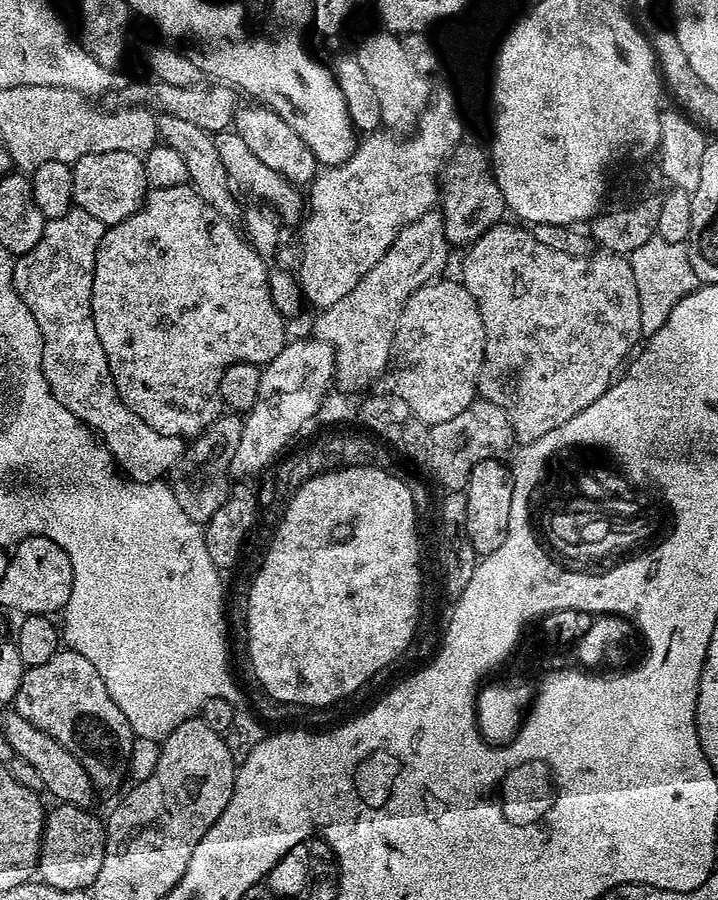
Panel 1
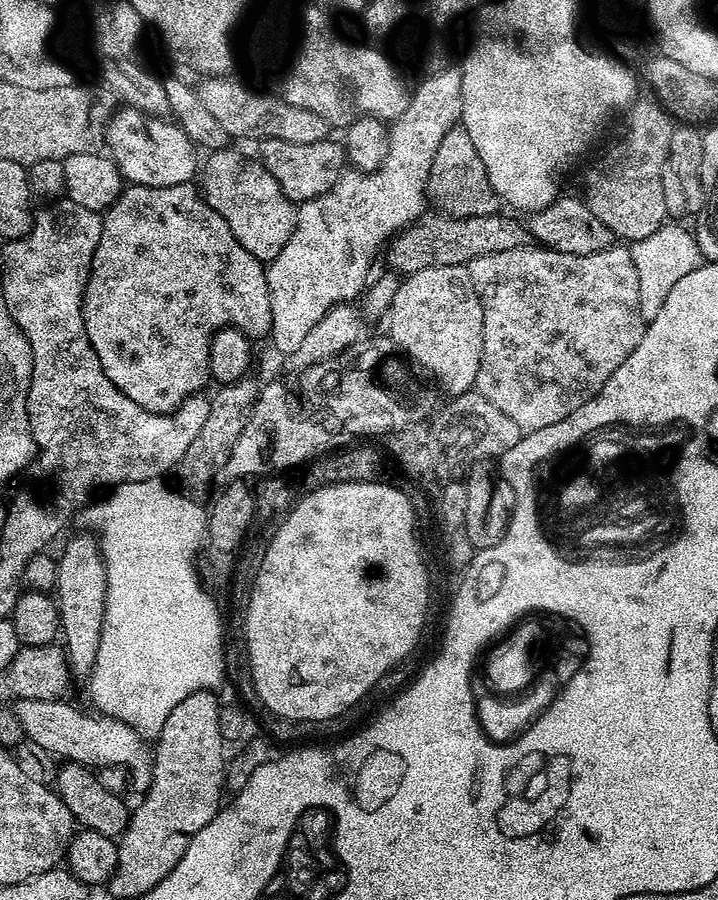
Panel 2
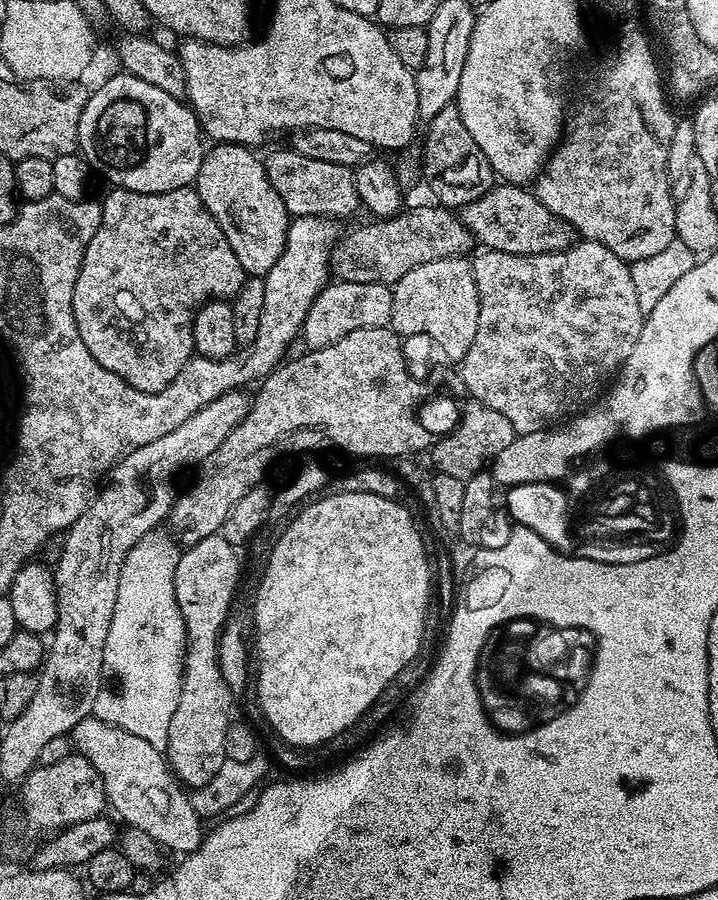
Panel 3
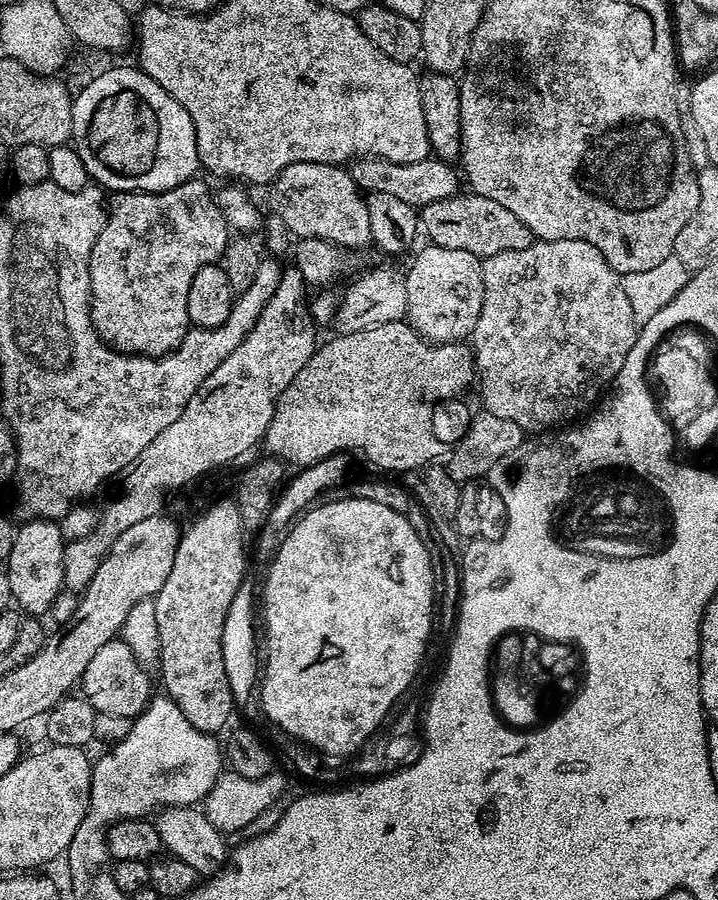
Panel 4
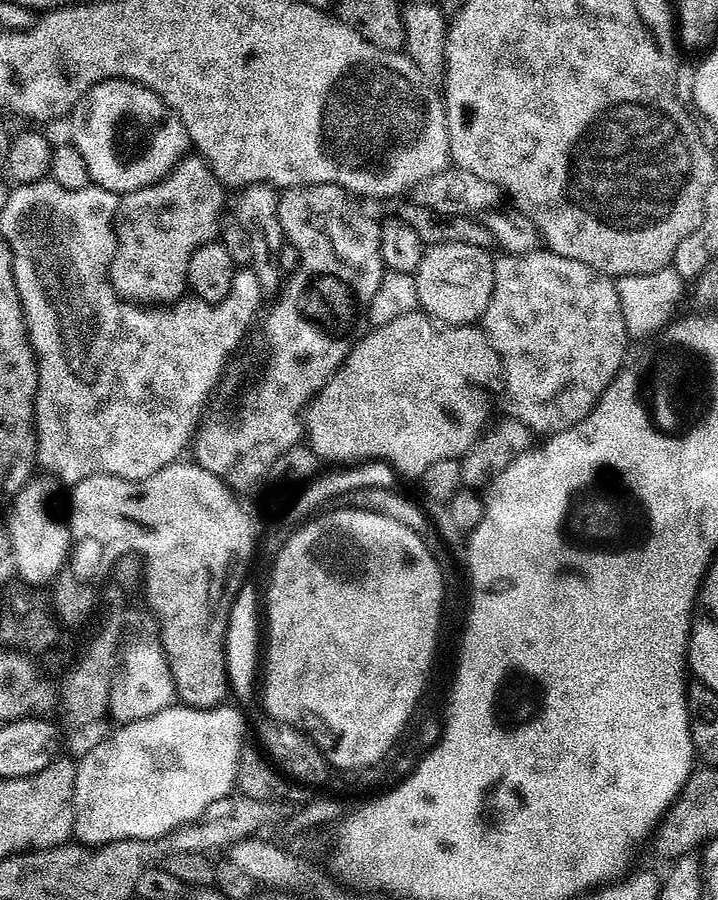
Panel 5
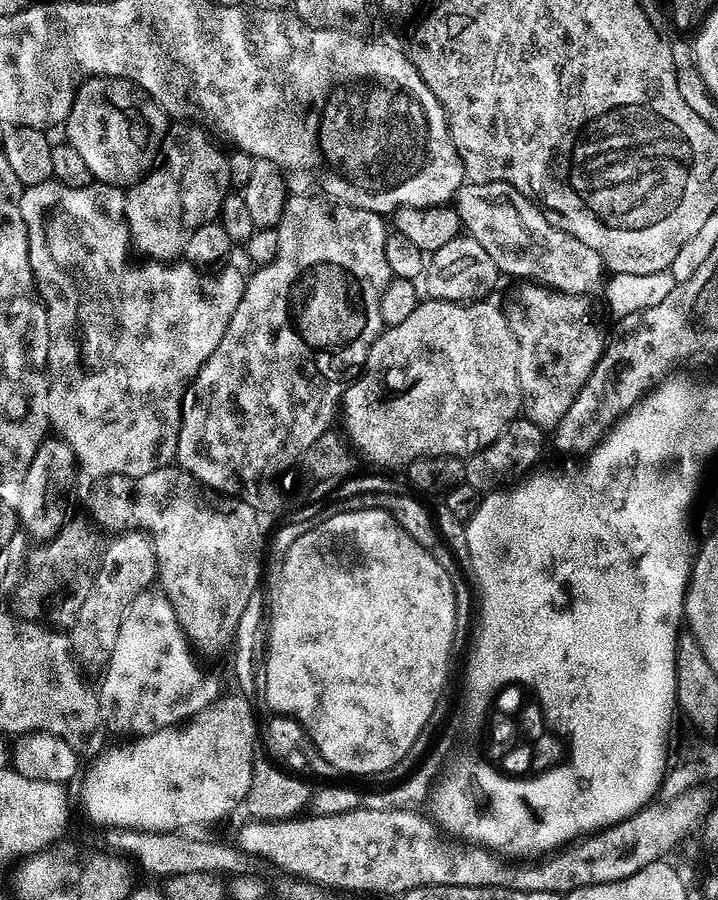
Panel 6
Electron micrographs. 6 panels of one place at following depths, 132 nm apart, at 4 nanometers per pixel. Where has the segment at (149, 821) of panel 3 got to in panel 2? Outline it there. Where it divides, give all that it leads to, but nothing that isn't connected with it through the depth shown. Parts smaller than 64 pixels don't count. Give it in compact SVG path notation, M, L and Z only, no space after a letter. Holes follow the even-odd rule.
M15 699L12 709L22 725L25 739L36 742L53 756L91 768L123 766L132 788L138 794L146 792L152 781L151 747L132 727L103 714L80 712L66 700Z

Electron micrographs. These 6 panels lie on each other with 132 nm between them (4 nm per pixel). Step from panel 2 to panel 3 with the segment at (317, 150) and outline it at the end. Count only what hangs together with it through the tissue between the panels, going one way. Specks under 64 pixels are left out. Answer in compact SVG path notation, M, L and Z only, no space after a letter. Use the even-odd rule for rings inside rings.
M284 146L281 152L272 152L263 157L270 185L278 192L279 198L292 218L298 216L327 216L341 218L352 216L361 207L358 190L354 186L353 169L337 166L335 162L322 162L322 158L306 158L306 154L293 152Z

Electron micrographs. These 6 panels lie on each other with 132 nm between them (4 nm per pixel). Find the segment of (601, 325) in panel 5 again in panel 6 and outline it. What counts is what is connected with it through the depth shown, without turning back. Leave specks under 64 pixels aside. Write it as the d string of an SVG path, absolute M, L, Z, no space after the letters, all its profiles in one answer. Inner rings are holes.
M535 282L525 283L523 287L520 309L507 313L508 323L520 343L518 382L522 412L538 427L552 430L570 410L596 364L603 358L606 339L599 322L588 313L583 295L557 292Z

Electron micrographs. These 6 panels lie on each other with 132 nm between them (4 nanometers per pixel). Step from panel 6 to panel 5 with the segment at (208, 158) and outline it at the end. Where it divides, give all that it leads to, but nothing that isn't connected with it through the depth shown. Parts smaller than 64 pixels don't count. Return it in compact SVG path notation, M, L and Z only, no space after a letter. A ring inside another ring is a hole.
M186 154L184 157L172 167L168 175L163 176L157 184L151 184L145 188L139 188L133 192L125 192L118 200L118 223L116 224L116 249L114 250L114 258L110 262L110 278L114 290L123 299L135 302L140 306L168 306L173 302L181 299L185 295L186 285L188 282L188 267L190 266L190 258L194 254L194 250L198 250L198 246L203 244L211 244L221 235L222 219L220 220L220 211L224 208L224 192L225 185L220 183L217 176L212 173L212 168L208 165L207 160L199 154Z

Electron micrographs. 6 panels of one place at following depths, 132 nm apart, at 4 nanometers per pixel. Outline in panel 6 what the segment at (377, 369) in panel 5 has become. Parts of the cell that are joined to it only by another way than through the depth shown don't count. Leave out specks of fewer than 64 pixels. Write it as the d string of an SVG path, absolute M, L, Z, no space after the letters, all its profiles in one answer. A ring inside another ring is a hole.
M421 299L417 304L414 314L410 318L385 327L374 346L368 351L368 363L360 375L348 385L344 391L342 401L342 420L344 416L343 435L354 445L355 451L364 456L372 464L385 464L388 468L404 468L415 465L417 462L427 460L429 456L459 456L467 458L480 451L481 448L490 446L503 434L504 429L517 419L522 412L522 397L520 383L518 382L518 360L520 358L520 343L512 332L507 315L499 312L489 302L465 302L455 304L449 300Z

